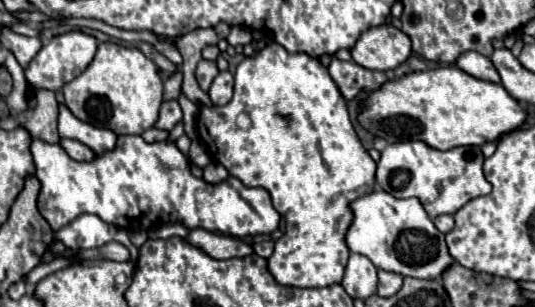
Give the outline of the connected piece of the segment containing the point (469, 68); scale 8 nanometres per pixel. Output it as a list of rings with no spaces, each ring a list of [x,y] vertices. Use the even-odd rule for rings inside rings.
[[[465,51],[457,63],[455,63],[459,69],[463,69],[465,73],[477,77],[477,79],[483,79],[483,81],[493,81],[493,83],[499,83],[499,77],[497,77],[497,69],[493,67],[491,59],[477,53],[477,51]]]

